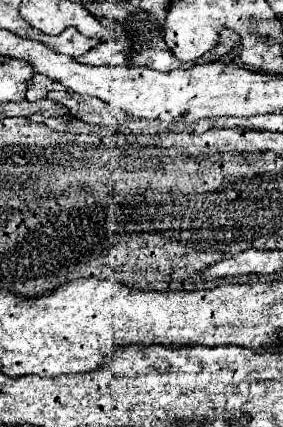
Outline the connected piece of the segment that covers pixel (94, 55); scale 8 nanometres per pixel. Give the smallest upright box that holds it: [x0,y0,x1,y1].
[75,42,125,66]

